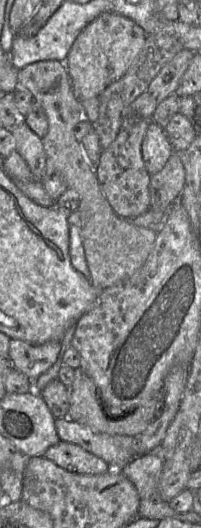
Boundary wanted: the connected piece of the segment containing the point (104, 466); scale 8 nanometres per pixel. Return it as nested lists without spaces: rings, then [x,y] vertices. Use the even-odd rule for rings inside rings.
[[[61,440],[49,447],[43,456],[67,471],[84,475],[103,474],[111,467],[103,459],[81,446]]]

